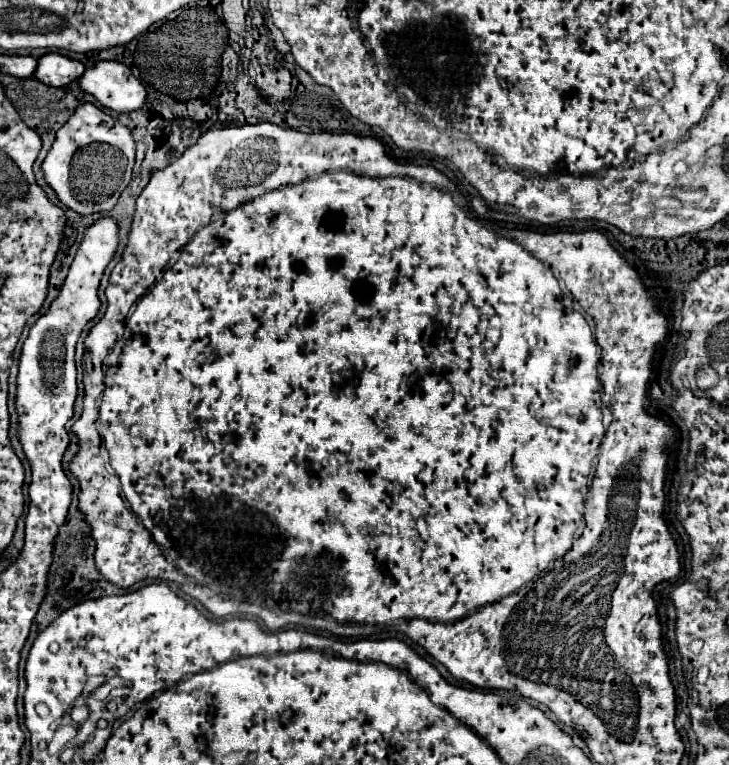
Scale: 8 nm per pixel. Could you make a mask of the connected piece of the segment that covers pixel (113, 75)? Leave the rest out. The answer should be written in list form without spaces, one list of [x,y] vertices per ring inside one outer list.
[[[98,61],[82,73],[78,85],[82,91],[94,95],[104,107],[118,113],[136,111],[146,103],[144,85],[118,61]]]

